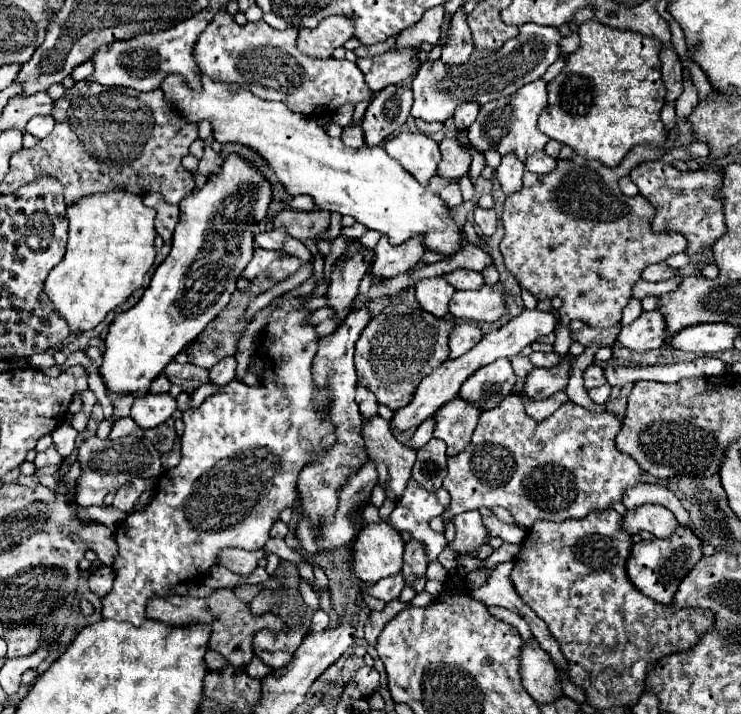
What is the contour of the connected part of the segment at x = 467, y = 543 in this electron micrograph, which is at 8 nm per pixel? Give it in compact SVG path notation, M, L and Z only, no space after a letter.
M466 511L466 513L456 515L454 525L456 525L456 537L448 545L452 547L452 551L456 555L474 557L476 551L480 549L480 545L490 541L488 531L486 531L478 511Z

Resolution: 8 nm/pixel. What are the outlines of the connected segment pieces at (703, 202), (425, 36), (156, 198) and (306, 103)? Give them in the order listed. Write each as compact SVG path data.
M644 161L630 171L630 179L638 185L642 195L656 207L656 217L652 221L656 231L680 231L688 239L686 253L704 253L710 245L724 233L724 213L722 213L722 175L714 167L698 171L678 171L662 161Z
M444 5L428 9L428 13L424 13L424 17L416 25L412 25L400 33L400 37L396 39L396 47L408 47L408 45L420 47L420 43L424 43L424 41L432 43L432 45L438 43L442 17L444 17Z
M150 193L144 195L144 203L152 209L156 209L156 233L164 239L164 241L172 241L174 235L174 227L178 223L178 205L168 205L162 195Z
M222 9L214 15L214 19L208 23L204 33L196 41L196 47L194 47L196 63L214 81L238 83L240 87L252 91L260 99L282 101L290 111L296 111L302 115L330 115L336 109L340 109L340 105L346 105L346 103L358 105L362 101L372 99L372 91L368 89L364 75L352 61L334 59L334 57L328 57L328 59L308 57L306 53L300 53L300 49L296 45L296 37L298 37L298 29L278 31L278 29L272 29L266 21L248 23L244 27L238 27L234 23L234 19L226 13L226 9Z

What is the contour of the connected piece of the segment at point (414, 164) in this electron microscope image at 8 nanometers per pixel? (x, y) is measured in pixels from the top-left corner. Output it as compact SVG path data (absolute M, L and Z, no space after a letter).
M404 131L392 141L388 141L384 149L406 171L410 171L420 185L426 187L430 177L436 175L440 163L440 149L438 143L428 135Z

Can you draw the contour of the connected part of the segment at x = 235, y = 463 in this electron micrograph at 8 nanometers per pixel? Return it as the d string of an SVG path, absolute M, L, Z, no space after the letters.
M298 297L284 301L270 315L266 337L260 345L260 357L266 363L260 387L248 387L234 379L224 385L220 393L206 397L200 407L184 411L182 461L178 467L170 469L170 475L160 475L152 503L144 511L130 513L116 527L118 555L112 565L116 579L112 591L102 599L104 619L142 625L146 617L146 613L142 613L146 601L162 595L162 587L206 575L214 565L218 565L216 557L220 551L228 547L246 551L264 547L280 511L284 507L292 507L296 499L296 475L310 461L312 449L322 445L330 447L334 441L334 429L324 415L332 395L326 389L320 391L310 373L318 335L312 325L306 325L306 315L308 311L302 309L302 301Z

